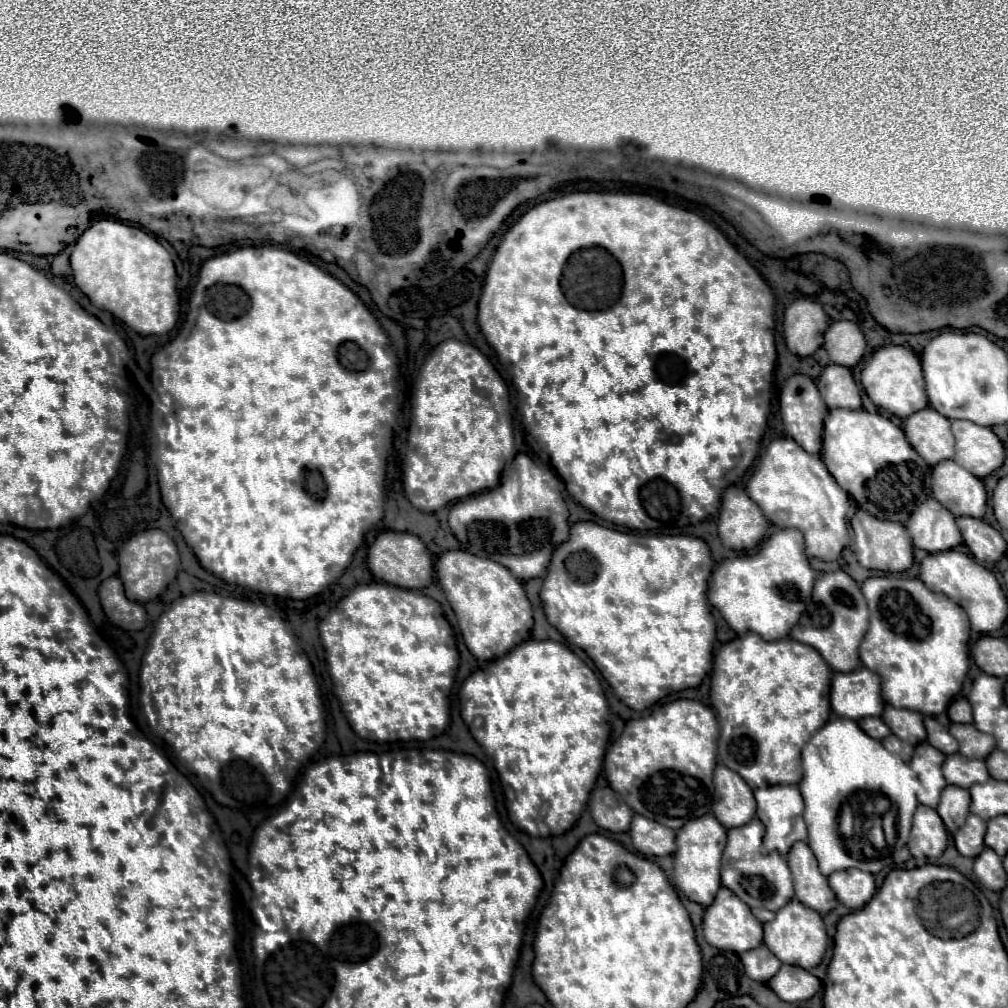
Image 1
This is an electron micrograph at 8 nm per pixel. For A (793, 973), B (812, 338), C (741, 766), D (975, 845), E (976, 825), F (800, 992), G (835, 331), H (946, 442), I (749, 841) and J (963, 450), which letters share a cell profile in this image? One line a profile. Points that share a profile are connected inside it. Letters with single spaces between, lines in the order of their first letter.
A F
B
C
D E
G
H
I
J

